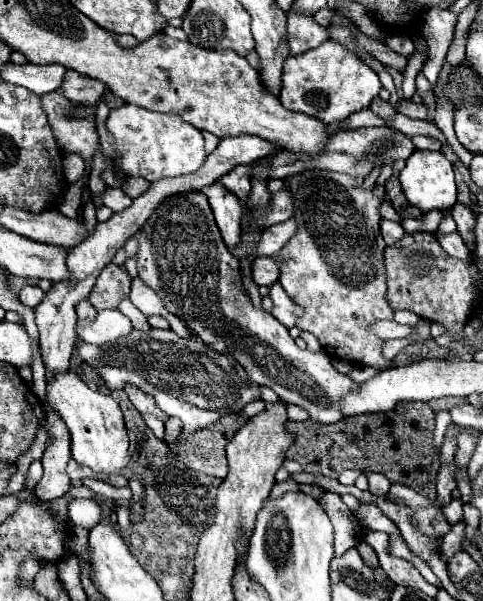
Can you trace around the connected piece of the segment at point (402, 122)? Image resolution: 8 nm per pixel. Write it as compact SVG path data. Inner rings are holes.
M396 113L394 119L392 119L392 127L398 129L400 133L412 137L412 135L426 135L426 137L434 137L438 139L440 143L448 143L444 133L434 125L434 123L428 123L428 121L420 121L420 119L410 119L402 113Z

